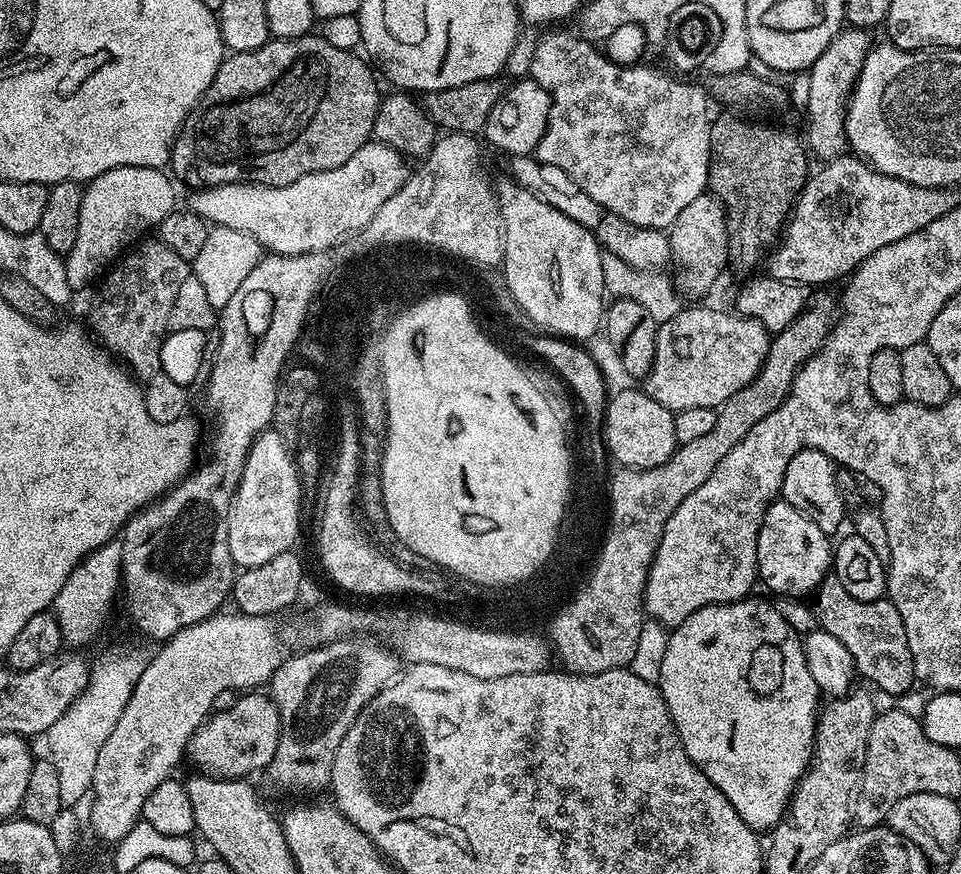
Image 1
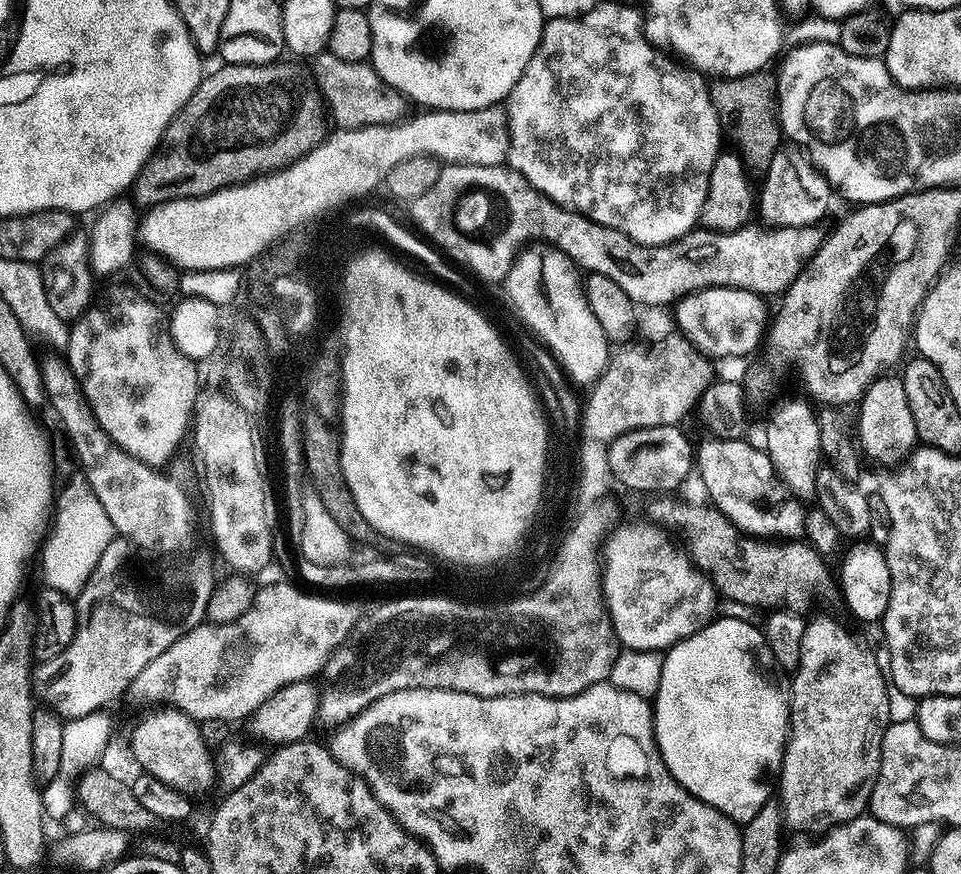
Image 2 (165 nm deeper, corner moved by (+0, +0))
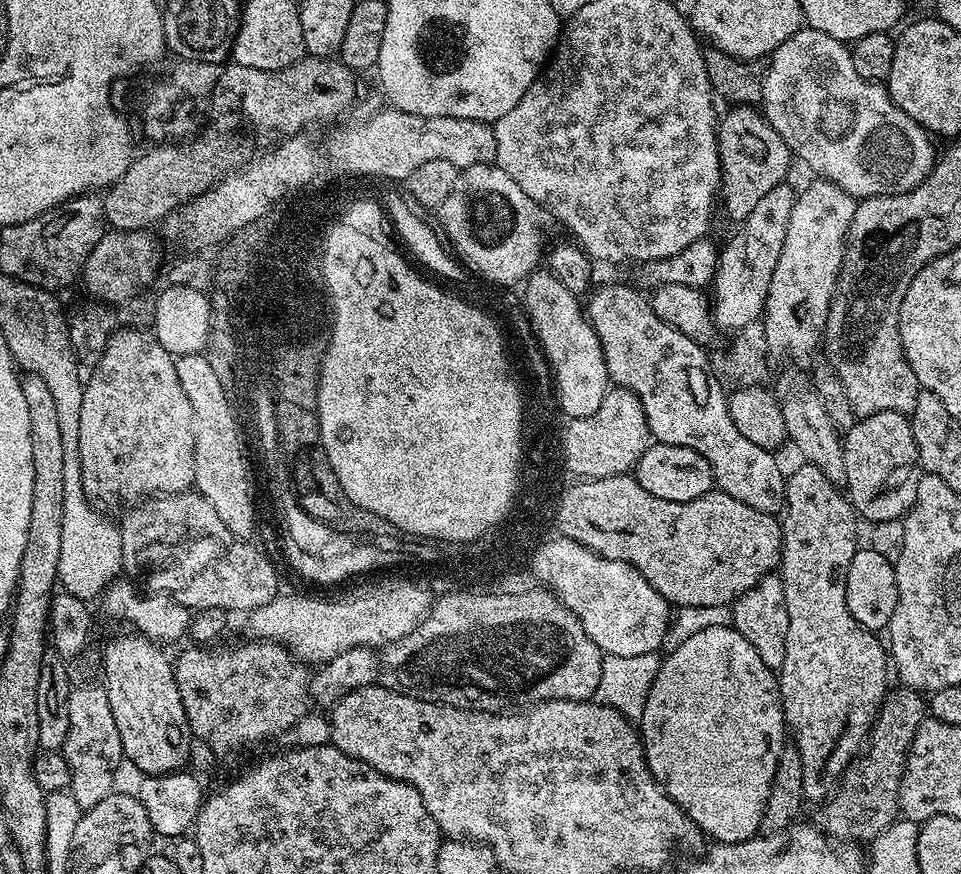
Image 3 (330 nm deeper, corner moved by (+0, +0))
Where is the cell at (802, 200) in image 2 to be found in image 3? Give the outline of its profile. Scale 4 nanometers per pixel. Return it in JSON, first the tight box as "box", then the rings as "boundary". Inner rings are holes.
{"box":[710,184,796,334],"boundary":[[[790,184],[774,186],[770,194],[765,194],[739,225],[740,236],[719,249],[716,279],[710,285],[710,307],[713,321],[721,333],[735,334],[764,315],[770,278],[774,278],[774,266],[778,266],[778,254],[782,254],[782,242],[786,242],[790,210],[796,201]]]}

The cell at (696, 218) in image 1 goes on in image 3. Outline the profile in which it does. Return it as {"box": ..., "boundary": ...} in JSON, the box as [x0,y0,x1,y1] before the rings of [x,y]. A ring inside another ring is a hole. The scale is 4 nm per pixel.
{"box":[716,106,794,222],"boundary":[[[732,106],[729,112],[719,117],[716,130],[716,141],[718,142],[718,154],[720,155],[720,190],[719,199],[724,200],[724,212],[735,222],[742,222],[758,206],[759,200],[774,190],[774,186],[785,183],[788,167],[794,161],[794,153],[782,142],[778,130],[768,124],[763,111],[756,106]]]}

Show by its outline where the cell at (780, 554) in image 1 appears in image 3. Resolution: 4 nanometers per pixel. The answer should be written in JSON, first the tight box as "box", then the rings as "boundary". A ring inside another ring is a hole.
{"box":[587,284,785,513],"boundary":[[[608,284],[605,288],[599,288],[587,297],[588,321],[598,334],[598,342],[604,351],[609,381],[617,388],[628,388],[639,398],[651,439],[657,444],[692,448],[702,454],[706,462],[710,462],[712,479],[719,491],[730,494],[730,498],[746,502],[746,506],[754,506],[754,510],[779,513],[784,507],[785,469],[780,469],[773,453],[762,450],[762,446],[754,446],[754,442],[750,442],[750,438],[746,438],[738,431],[738,426],[734,426],[728,409],[726,388],[708,369],[708,356],[704,353],[707,351],[686,338],[682,330],[674,330],[674,326],[662,322],[662,318],[654,314],[646,296],[638,289],[628,284]]]}

